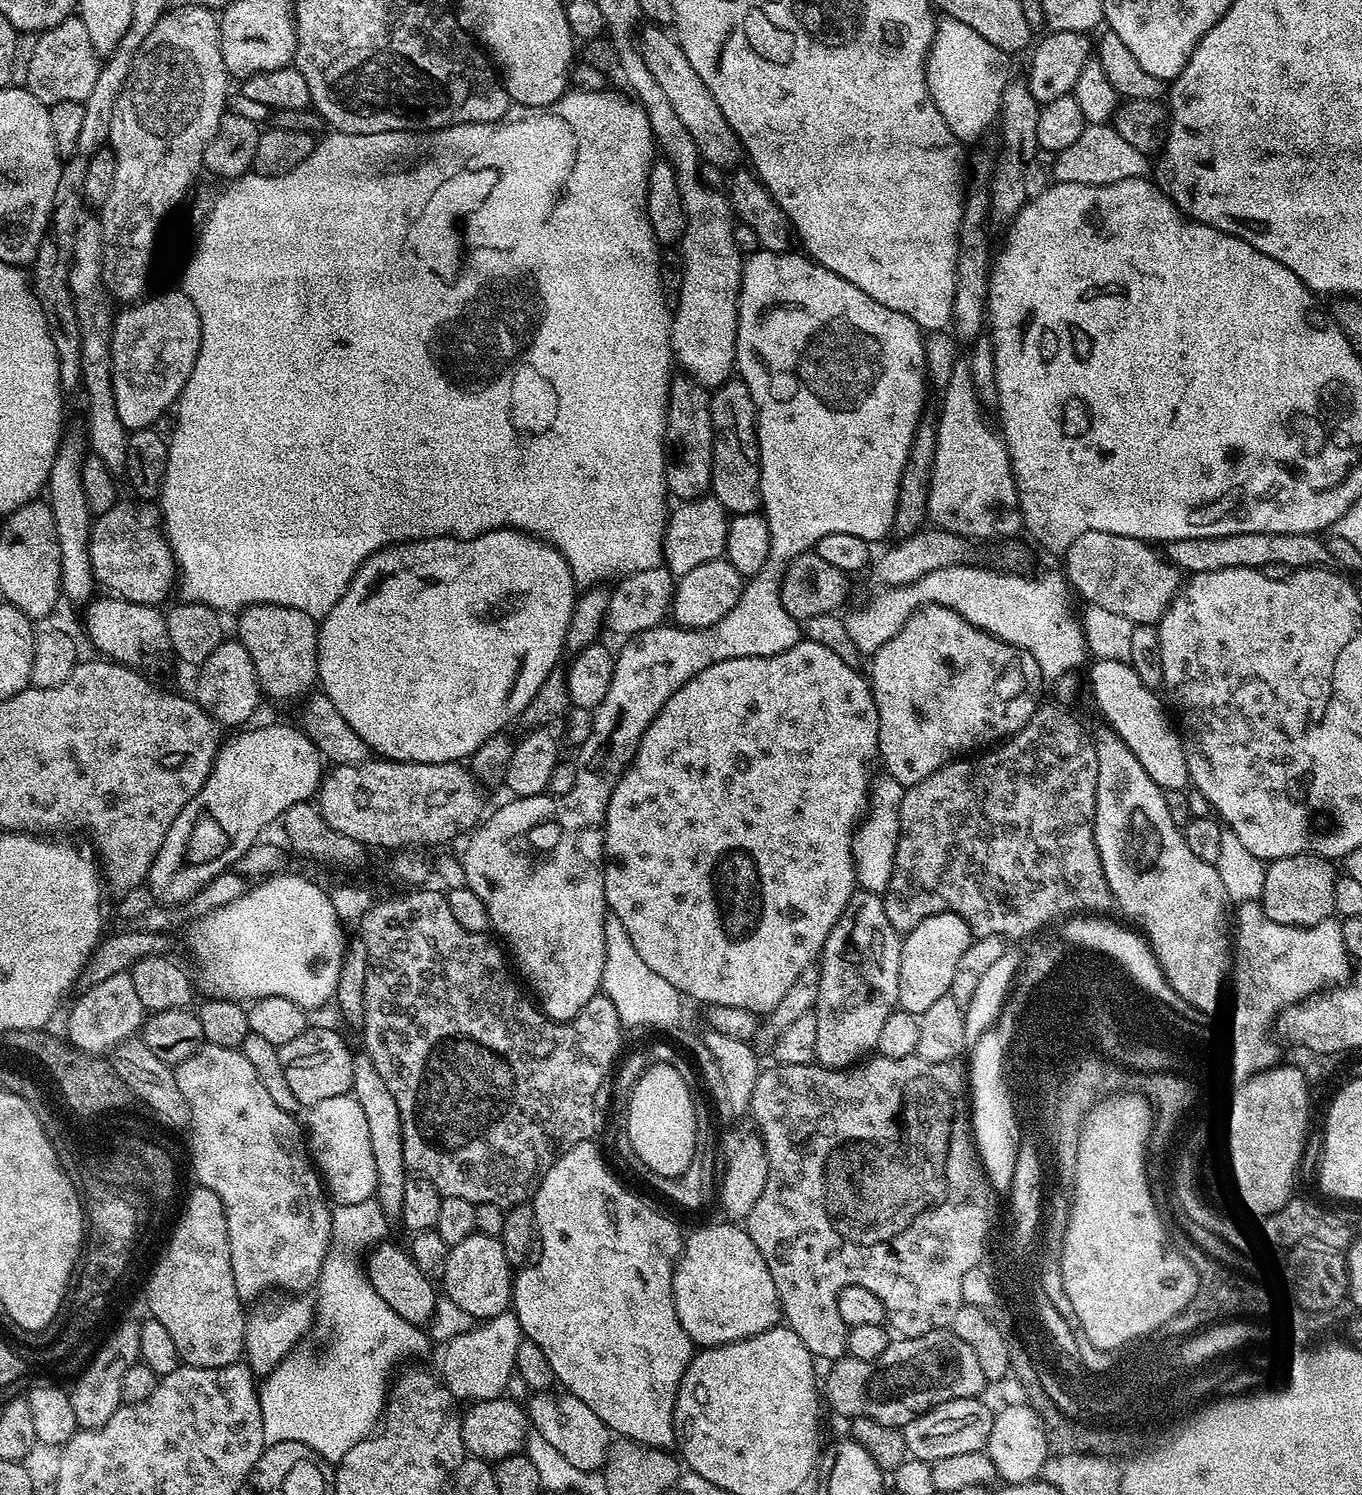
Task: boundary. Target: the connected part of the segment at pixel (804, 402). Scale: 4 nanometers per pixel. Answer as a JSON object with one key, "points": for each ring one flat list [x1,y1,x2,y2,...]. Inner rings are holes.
{"points":[[787,250,784,252,767,252,758,251,753,252,745,259,744,273,742,274,742,286,740,287,740,305,738,306,738,330,736,331,736,366,735,371,738,373,739,379,746,382,746,386,750,390,750,398,754,398,754,406,756,407,756,441,758,442,758,450,760,451,760,503,762,505,762,515,765,520,768,521,768,533,770,534,771,546,768,548,768,560,762,562,762,570,758,570,758,574,747,577,742,594,738,598,738,602,734,606,734,610,730,610,730,614,726,614,726,618,718,618,718,622,714,622,714,626,706,626,705,628,682,628,672,622,664,622,657,628,644,629,641,633,627,637,623,641,620,652,615,653,614,656,614,674,612,675,612,681,610,682,610,690,606,690,606,698,602,698,602,702,592,712,592,729,590,730,590,738,586,738,584,744,579,745,577,756,574,756,574,763,578,770,578,778,574,778,574,790,570,790,570,794,562,794,561,796,549,796,547,794,542,796,521,796,519,798,508,798,501,808,496,808,487,813,483,817,481,823,477,824,472,829,470,835,467,837,468,845,464,848,464,856,462,855,462,863,464,866,464,882,467,888,474,890,474,894,478,894,478,898,482,898,482,906,486,906,486,914,490,914,490,928,493,933,506,945,508,943,507,951,512,951,511,959,524,967,524,972,528,975,528,980,532,983,532,988,536,991,535,999,538,1001,538,1007,545,1016,549,1016,551,1020,559,1020,561,1022,565,1020,572,1020,582,1010,582,1006,586,1006,586,1002,590,1002,590,998,594,998,601,991,600,983,602,982,602,970,604,969,604,963,606,962,606,934,604,933,604,917,609,915,608,903,604,897,604,861,606,859,604,855,604,819,606,818,606,810,608,809,608,803,610,802,610,794,614,794,614,786,618,786,620,776,624,773,629,766,632,765,632,759,636,757,636,751,638,746,642,742,642,738,646,734,646,730,650,726,650,722,654,722,654,718,662,710,669,698,676,693,682,686,686,686,686,682,690,682,690,678,694,678,698,674,702,674,702,670,706,670,710,666,714,666,718,662,726,662,730,658,758,658,759,656,773,656,774,654,782,654,786,650,790,650,793,646,800,643,802,639,802,624,801,621,796,620,790,614,786,614,786,610,782,606,782,582,784,581,784,575,788,569,789,564,793,560,796,560,804,552,810,552,815,549,816,544,822,539,826,538,826,534,854,534,858,538,867,540,869,542,877,542,883,538,887,532,893,531,896,522,896,499,898,498,899,490,899,476,902,474,903,464,907,460,907,454,910,450,911,439,914,438,916,425,922,419,922,413,924,411,924,386,926,387,926,371,927,366,927,354,925,352,925,333,914,323,910,318,906,318,906,314,898,314,898,310,890,310,890,306,882,306,882,302,874,302,874,298,870,298,870,294,865,294,863,290,858,290,858,286,854,286,850,282,846,282,846,278,838,278,838,274,834,274,830,270,826,270,821,264,816,263,815,260,809,258,807,255,794,252,795,250]]}

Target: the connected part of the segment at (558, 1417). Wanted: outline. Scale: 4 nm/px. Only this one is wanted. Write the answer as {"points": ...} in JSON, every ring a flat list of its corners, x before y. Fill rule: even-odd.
{"points":[[567,1390,538,1392,529,1397,526,1411,531,1431,542,1434,578,1470,592,1474,603,1469,608,1457,610,1433,602,1418,598,1418,582,1398]]}

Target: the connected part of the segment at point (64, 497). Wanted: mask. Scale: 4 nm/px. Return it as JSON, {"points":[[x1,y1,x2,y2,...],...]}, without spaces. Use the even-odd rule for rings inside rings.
{"points":[[72,432,61,439,50,466,46,485,46,503,52,508,54,526,58,530,60,547,60,590,65,601,73,600,81,606,93,599,98,585,96,575,90,566,90,534,92,533,93,514,86,506,86,494,82,491,82,466,86,455,86,440,83,435]]}

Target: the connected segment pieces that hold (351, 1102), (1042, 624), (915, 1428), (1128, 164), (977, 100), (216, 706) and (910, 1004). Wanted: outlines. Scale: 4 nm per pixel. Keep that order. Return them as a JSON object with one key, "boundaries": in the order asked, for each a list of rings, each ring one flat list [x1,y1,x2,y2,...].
{"boundaries":[[[355,1096,326,1098,311,1105,307,1112,306,1143,327,1195,336,1204,373,1199,376,1195,376,1171,374,1153,370,1151,370,1126,366,1126,366,1114,362,1114,362,1106,358,1106]],[[969,562,951,564,938,570,930,570,922,578,918,578,909,584,899,586,888,586,873,598,869,604,861,606,857,612,852,612,846,616,844,625,854,638,854,646,862,654,871,654,877,652,902,626,907,622,914,613,925,604,941,604,966,618,976,628,1007,644,1013,644,1016,648,1025,648,1026,651,1038,662,1042,670,1045,681,1055,682,1060,677,1067,675,1072,668,1082,663,1086,657,1086,645,1084,643,1084,631,1080,629,1080,621,1076,614,1072,614,1072,608,1068,605,1068,594,1070,596,1070,586,1066,581,1063,571,1044,572,1041,576,1032,576,1033,574,1021,574,1019,572,1009,572,999,570,1000,572,991,572,988,568,975,568]],[[954,1398,934,1406,926,1414,914,1418,904,1425,902,1431,906,1438,906,1450,913,1460,933,1461,938,1458,950,1458,953,1454,974,1454,987,1449,990,1430,992,1429,993,1409,983,1399]],[[1088,124,1082,135,1066,148,1057,153,1052,166,1052,178,1057,182,1080,182,1082,185,1113,184,1130,177,1149,175,1152,170,1149,155,1137,150,1124,141,1116,130,1107,124]],[[949,18,937,23,932,51,924,65,926,82,934,106,938,106,942,118,946,118,950,130,961,142,982,139,984,131,997,123,1003,90,1010,83,1008,60,1009,53,991,45,966,23]],[[236,638,221,640,218,650,214,650,214,654,210,654,210,658,206,658,206,662,199,665,197,672,200,673,196,676,194,699,202,706,202,710,206,710,206,714,213,716,221,726,247,725,247,720,255,714,256,707,262,701,262,693,254,662,250,662,250,654,246,654,246,646,242,646]],[[943,912,918,922,918,926,914,926,914,930,903,937,900,945,897,1005,903,1011,918,1017,922,1010,927,1010,933,1002,938,1002,938,998,947,996,950,982,954,978,954,969,973,939,970,926,966,926,966,922,958,918,958,914]]]}

